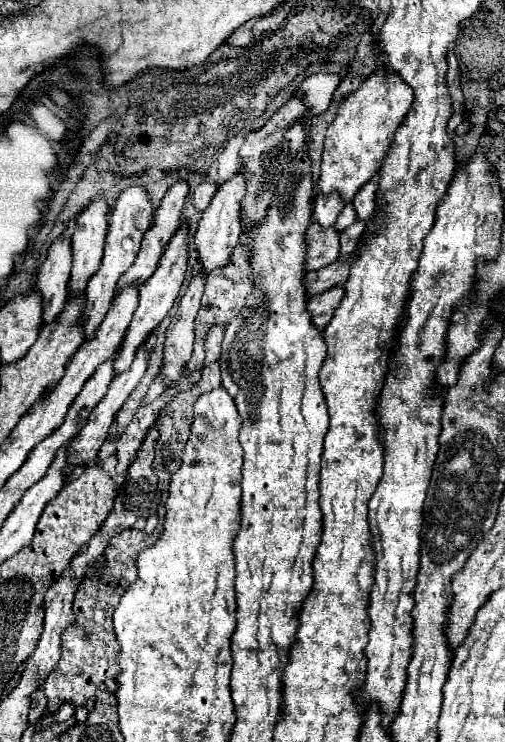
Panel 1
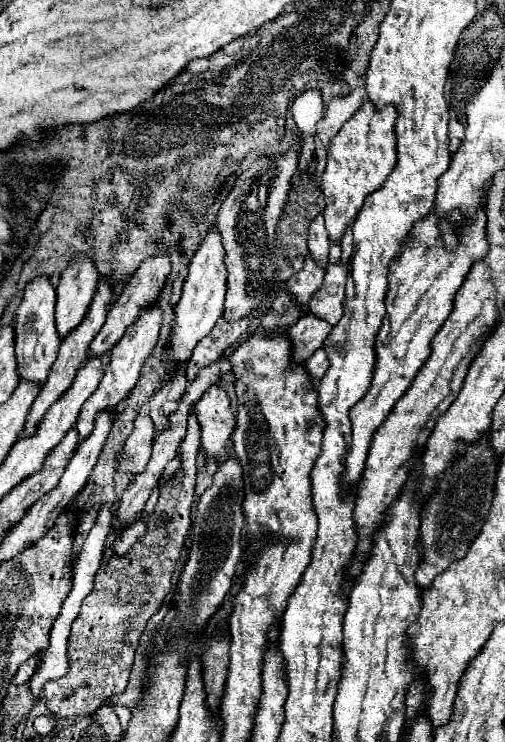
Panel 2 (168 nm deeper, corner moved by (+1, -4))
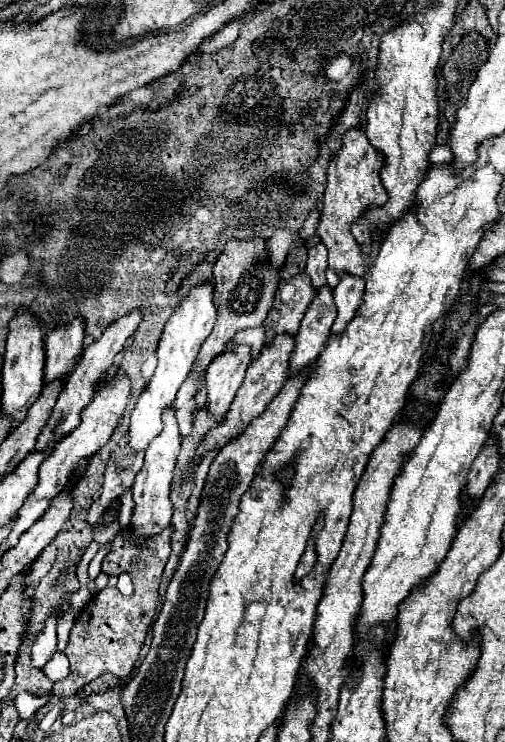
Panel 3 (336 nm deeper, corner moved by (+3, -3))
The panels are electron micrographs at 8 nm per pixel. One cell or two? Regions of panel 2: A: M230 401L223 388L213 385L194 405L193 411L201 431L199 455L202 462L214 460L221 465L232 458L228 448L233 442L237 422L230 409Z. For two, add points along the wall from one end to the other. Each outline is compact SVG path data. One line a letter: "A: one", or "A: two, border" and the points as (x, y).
A: one

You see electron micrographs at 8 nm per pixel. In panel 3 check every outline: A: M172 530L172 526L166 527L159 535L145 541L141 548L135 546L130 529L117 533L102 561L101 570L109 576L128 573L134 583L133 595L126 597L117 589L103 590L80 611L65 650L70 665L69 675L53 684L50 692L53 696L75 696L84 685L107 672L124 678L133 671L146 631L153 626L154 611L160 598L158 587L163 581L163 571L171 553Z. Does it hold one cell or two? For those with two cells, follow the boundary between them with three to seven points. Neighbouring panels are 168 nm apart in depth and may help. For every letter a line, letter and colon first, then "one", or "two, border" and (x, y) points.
A: one

